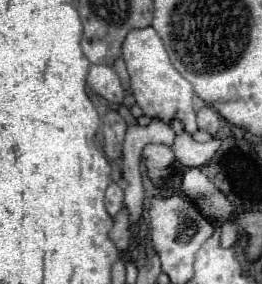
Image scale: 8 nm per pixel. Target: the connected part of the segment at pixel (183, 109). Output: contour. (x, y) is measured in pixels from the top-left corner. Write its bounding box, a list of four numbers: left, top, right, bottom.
[123,27,195,133]

